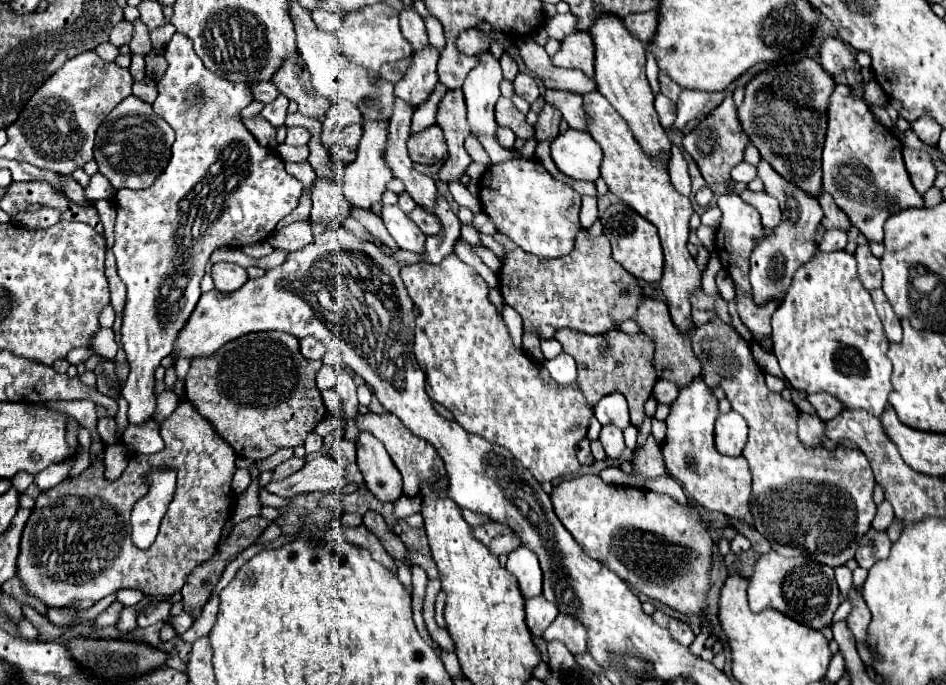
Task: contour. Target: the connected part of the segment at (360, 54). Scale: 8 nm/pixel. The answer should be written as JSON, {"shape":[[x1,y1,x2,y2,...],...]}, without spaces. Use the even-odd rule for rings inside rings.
{"shape":[[376,4,376,6,366,6,364,10,358,12,350,12,342,18,342,26,340,32,336,34,340,40,340,50,342,54,352,60,358,62,362,66,366,66,368,70,372,70,374,76,380,76,380,66,386,62,394,62,398,58,408,58,412,56,412,46,408,44,408,40,402,36,400,30,400,22,398,22,398,10,386,6,386,4]]}

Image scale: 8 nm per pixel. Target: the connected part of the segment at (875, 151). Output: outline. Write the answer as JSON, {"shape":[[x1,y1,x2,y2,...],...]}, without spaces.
{"shape":[[838,84,830,98,822,172,822,190,832,196,836,206,870,242,882,242,882,226,888,216,924,204,908,180,902,160,902,142,890,128,878,124,864,100,852,98,848,84]]}

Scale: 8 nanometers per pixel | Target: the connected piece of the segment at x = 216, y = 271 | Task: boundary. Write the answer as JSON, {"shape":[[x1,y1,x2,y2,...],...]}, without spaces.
{"shape":[[218,262,212,266,212,278,214,278,214,286,220,292,234,292,240,286,246,284,248,274,242,266,238,264,230,264,230,262]]}

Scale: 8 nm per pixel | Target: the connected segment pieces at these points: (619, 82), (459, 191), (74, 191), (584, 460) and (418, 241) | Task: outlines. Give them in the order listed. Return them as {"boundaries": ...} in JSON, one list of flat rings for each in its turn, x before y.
{"boundaries":[[[610,14,598,16,590,34,596,46,596,74,594,74,596,90,604,94,604,98,614,106,614,110,626,120,640,148,648,156,658,158,660,154,670,154,672,144,658,122,658,116,654,110,654,94,650,90,646,72,644,72,644,66,646,66,644,44,630,36,630,32,624,28,624,22,620,18]],[[458,180,452,181,448,184,449,190,453,196,453,199,458,205,470,205,466,208,470,209,474,214,481,211,481,204]],[[72,176,64,178,64,192,66,192,66,198,70,198,74,204,88,204,88,202,92,204,92,200,86,198,84,188]],[[585,437,577,445,577,457,582,465,591,465,594,461,590,449,590,441,588,438]],[[382,206,382,220,384,220,384,226,388,228,390,236,396,240,396,244,402,250,424,256,426,236,398,206]]]}

